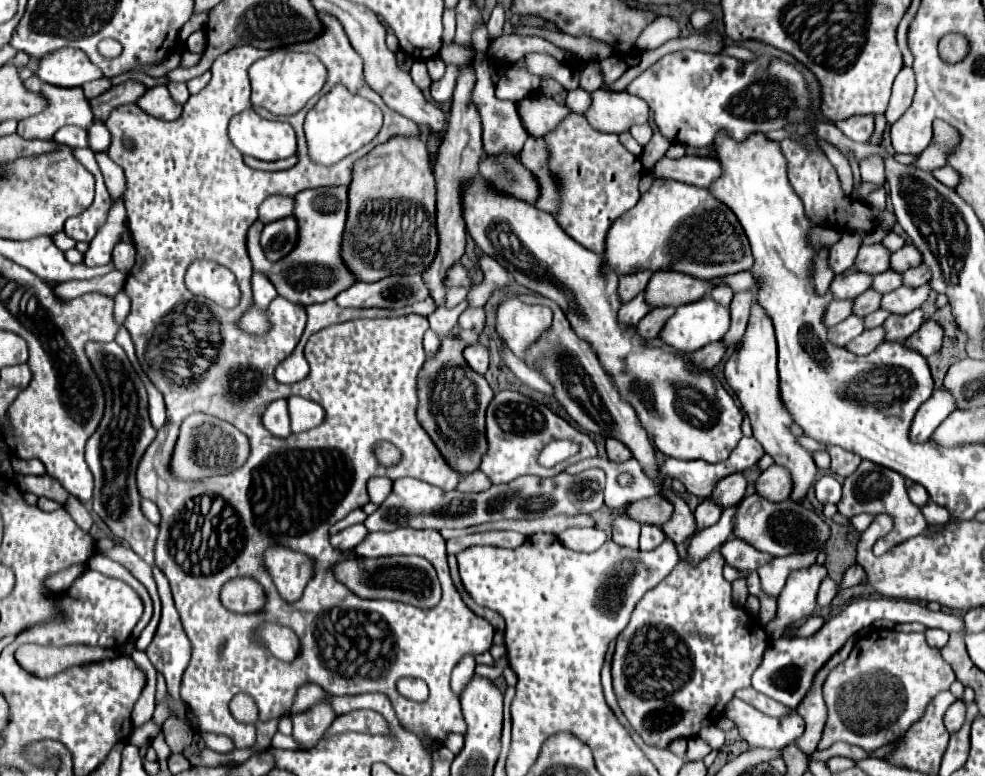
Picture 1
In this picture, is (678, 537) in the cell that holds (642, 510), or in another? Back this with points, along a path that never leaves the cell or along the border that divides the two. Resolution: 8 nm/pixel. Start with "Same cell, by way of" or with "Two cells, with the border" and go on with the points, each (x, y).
Two cells, with the border (661, 494), (666, 496), (666, 499), (669, 499), (669, 502), (675, 505), (675, 513), (672, 515), (672, 518), (662, 526)

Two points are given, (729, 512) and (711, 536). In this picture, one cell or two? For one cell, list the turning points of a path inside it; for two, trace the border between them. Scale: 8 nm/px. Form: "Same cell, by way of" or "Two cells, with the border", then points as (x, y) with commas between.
Same cell, by way of (716, 531)

